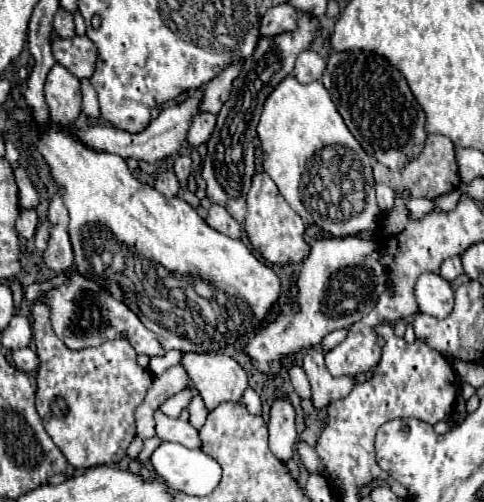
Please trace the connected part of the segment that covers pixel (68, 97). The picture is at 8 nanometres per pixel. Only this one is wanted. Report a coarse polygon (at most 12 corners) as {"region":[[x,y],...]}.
{"region":[[60,63],[46,77],[44,97],[54,123],[82,111],[80,79]]}

